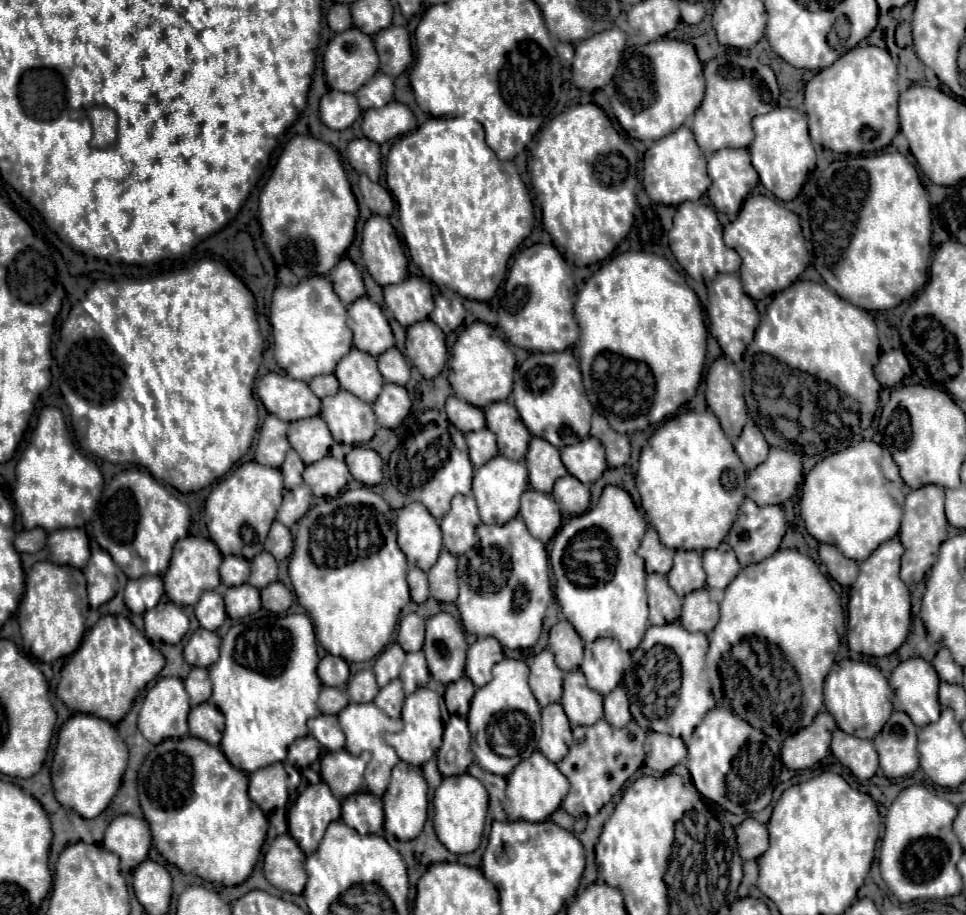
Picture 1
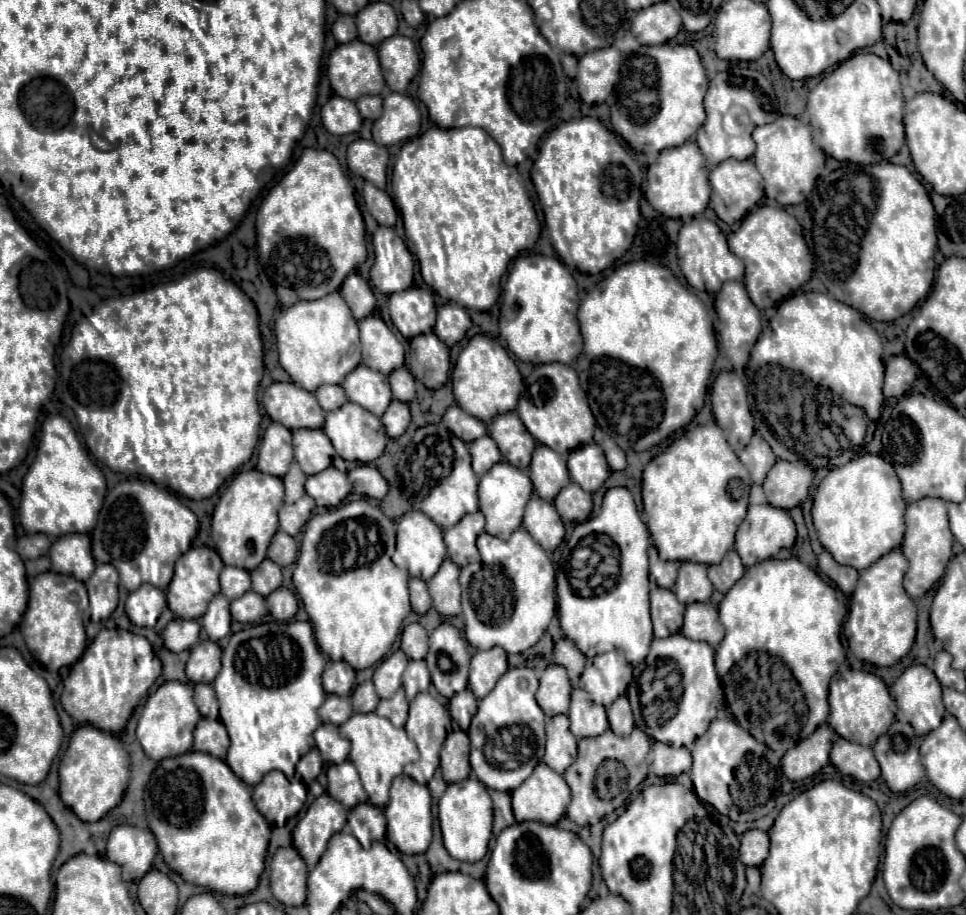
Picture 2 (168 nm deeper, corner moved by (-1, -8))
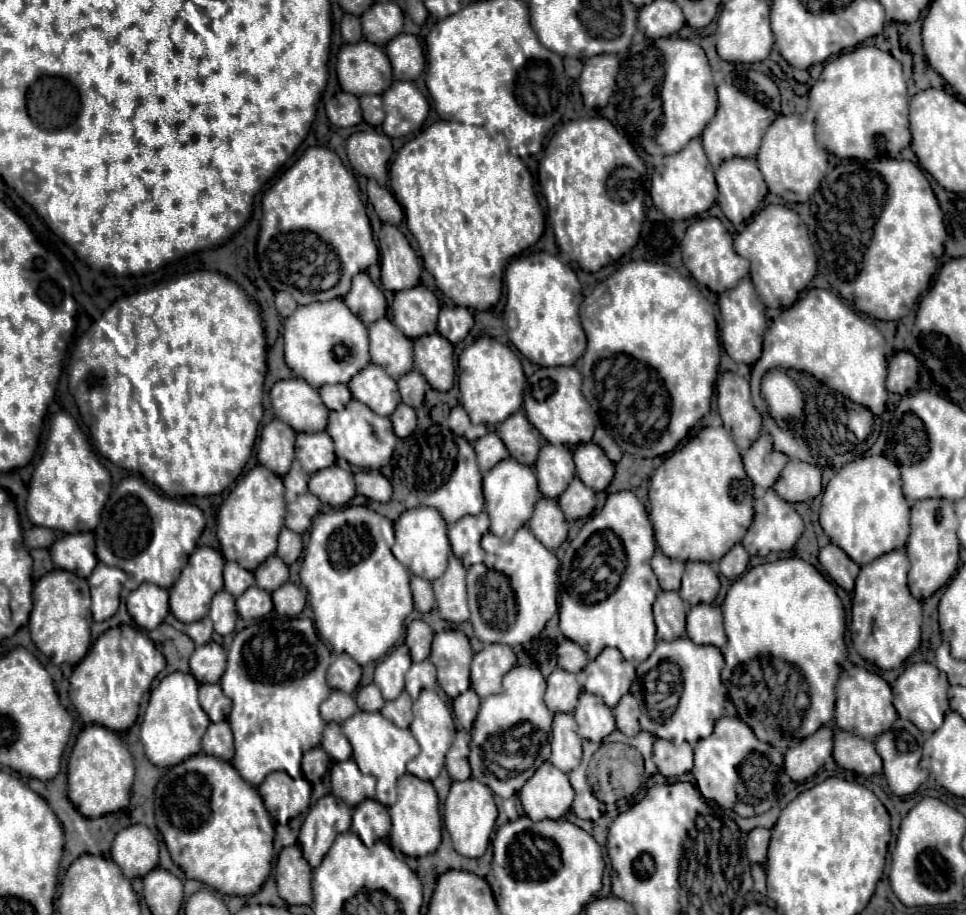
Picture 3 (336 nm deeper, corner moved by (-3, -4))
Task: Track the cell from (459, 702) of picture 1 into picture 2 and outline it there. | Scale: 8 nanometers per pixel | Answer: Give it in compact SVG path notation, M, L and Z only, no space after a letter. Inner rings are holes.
M469 689L453 695L449 701L449 713L463 731L469 729L469 723L471 723L471 717L475 715L475 711L477 711L477 699Z

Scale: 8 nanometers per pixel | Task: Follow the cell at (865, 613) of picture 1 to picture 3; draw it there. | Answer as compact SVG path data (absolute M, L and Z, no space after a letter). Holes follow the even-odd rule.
M889 551L869 565L861 567L853 595L851 637L857 653L879 669L897 669L919 647L921 637L921 603L907 587L907 553Z

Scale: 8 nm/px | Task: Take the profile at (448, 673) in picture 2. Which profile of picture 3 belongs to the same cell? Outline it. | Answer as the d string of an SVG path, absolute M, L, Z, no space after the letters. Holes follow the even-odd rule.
M441 631L433 637L431 663L437 667L437 683L449 695L461 695L469 689L469 665L473 651L461 631Z

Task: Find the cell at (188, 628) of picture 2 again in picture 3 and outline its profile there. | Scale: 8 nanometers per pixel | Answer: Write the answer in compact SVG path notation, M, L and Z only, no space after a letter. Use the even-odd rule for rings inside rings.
M205 617L203 621L195 621L191 625L187 625L187 635L195 641L195 645L203 645L211 641L211 633L213 633L213 623L209 617Z

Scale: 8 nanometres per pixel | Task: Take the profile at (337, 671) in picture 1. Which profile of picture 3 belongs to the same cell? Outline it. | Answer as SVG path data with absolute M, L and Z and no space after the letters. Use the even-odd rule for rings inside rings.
M347 653L335 657L335 661L327 671L329 685L343 693L353 693L359 685L359 679L361 679L361 667Z

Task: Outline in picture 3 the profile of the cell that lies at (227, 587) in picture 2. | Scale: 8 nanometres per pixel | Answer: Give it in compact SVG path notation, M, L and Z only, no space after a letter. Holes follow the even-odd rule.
M231 561L225 563L223 579L225 579L225 591L229 591L235 597L239 597L247 587L251 587L255 583L255 577L251 571L247 571Z

